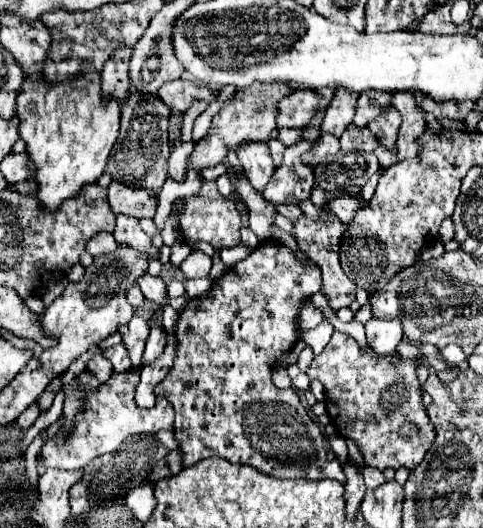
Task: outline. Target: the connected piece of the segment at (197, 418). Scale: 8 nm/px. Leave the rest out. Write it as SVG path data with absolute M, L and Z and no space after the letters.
M266 241L246 259L230 267L224 277L216 279L206 297L188 301L178 317L174 367L154 389L156 395L166 397L176 411L174 437L182 451L184 467L220 455L230 463L250 465L276 479L336 479L346 485L342 465L326 439L318 439L318 431L314 431L316 423L308 417L296 389L278 389L272 381L272 371L278 367L278 361L284 353L292 351L300 339L298 317L304 301L318 293L320 287L322 275L318 267L304 267L296 261L290 247Z

